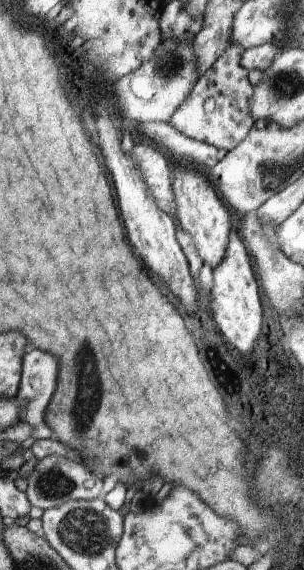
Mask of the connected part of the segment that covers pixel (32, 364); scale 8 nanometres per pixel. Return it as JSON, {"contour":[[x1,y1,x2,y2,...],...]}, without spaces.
{"contour":[[43,351,25,353,16,397,21,403,20,421,25,421,33,427,33,439,53,437,53,431,44,420,43,415,55,393,55,383,57,383,55,357]]}

